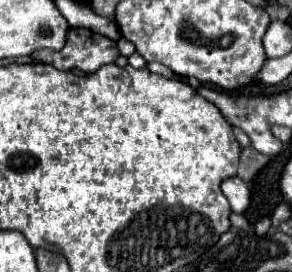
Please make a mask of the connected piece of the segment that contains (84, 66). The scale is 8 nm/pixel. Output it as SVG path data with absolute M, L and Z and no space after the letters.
M69 28L67 42L59 52L51 50L35 50L31 58L43 64L51 64L57 70L69 72L69 70L83 70L83 72L95 72L105 64L115 62L119 56L117 42L95 34L87 28Z

